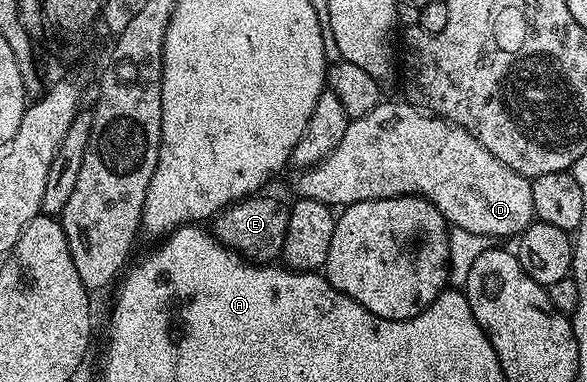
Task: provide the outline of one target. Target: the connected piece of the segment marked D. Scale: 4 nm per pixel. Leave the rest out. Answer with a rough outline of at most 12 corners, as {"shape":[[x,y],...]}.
{"shape":[[382,102],[297,180],[348,206],[424,196],[472,234],[534,223],[471,133]]}

